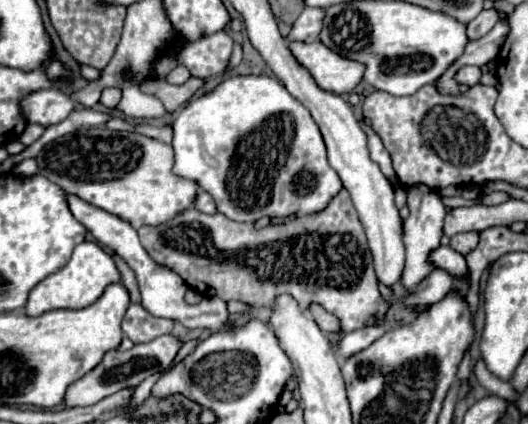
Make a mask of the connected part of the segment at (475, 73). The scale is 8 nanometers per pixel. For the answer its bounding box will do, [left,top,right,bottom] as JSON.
[455,65,481,85]

